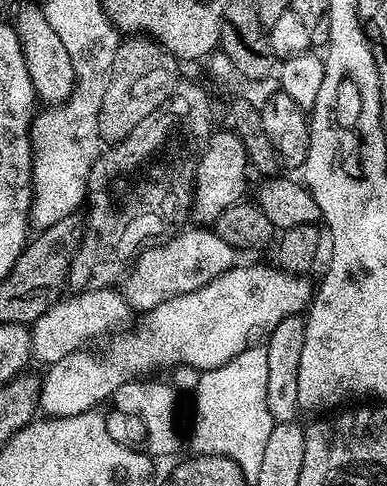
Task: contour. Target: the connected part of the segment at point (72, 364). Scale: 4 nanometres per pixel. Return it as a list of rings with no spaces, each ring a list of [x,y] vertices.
[[[248,264],[231,268],[229,272],[223,272],[218,278],[214,278],[206,286],[202,286],[193,292],[187,292],[181,296],[170,298],[158,306],[154,306],[143,317],[144,324],[137,326],[133,332],[121,331],[113,335],[112,349],[105,356],[95,356],[92,350],[81,350],[74,354],[66,354],[58,362],[47,365],[40,381],[39,411],[45,417],[73,416],[83,412],[91,412],[100,403],[107,401],[127,380],[147,377],[155,368],[175,369],[177,366],[207,370],[217,368],[230,358],[234,358],[249,347],[251,336],[267,334],[272,331],[282,318],[299,316],[312,302],[314,295],[313,281],[308,281],[307,275],[295,276],[293,272],[286,272],[279,266],[267,268],[264,264]]]

